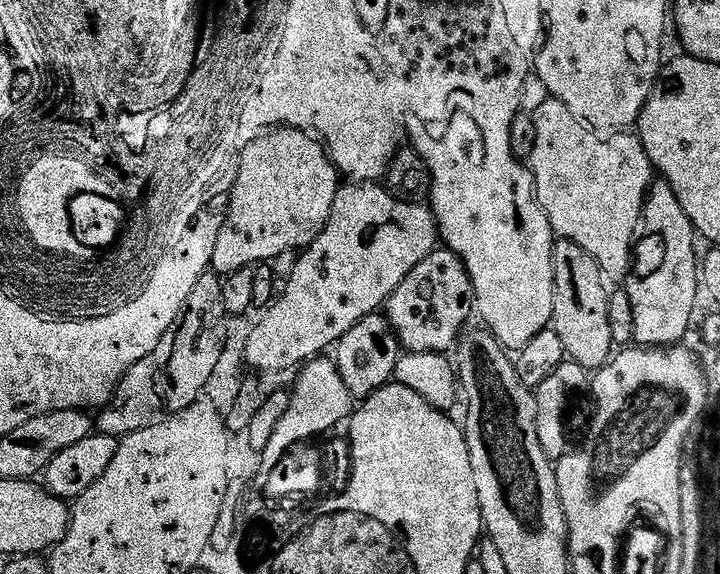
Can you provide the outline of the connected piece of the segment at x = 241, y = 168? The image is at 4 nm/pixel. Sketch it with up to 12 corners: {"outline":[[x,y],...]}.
{"outline":[[283,126],[244,147],[211,271],[303,250],[338,173]]}

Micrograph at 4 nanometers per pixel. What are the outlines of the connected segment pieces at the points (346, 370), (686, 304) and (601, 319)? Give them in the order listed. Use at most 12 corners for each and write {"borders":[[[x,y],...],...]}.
{"borders":[[[384,314],[362,318],[334,345],[354,398],[396,375],[400,339]],[[648,191],[624,289],[641,347],[681,340],[700,295],[696,231]],[[553,245],[551,327],[588,372],[614,352],[610,292],[586,250]]]}

